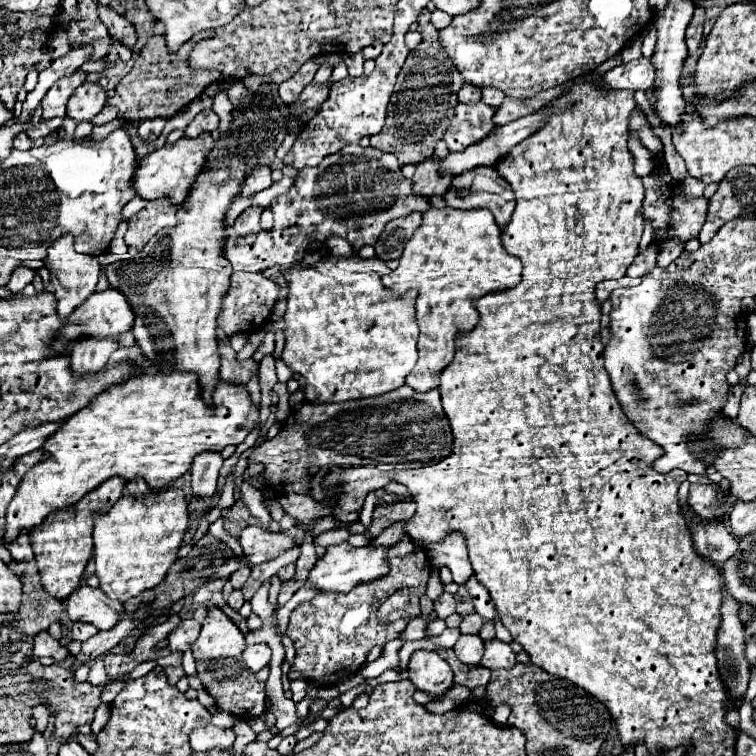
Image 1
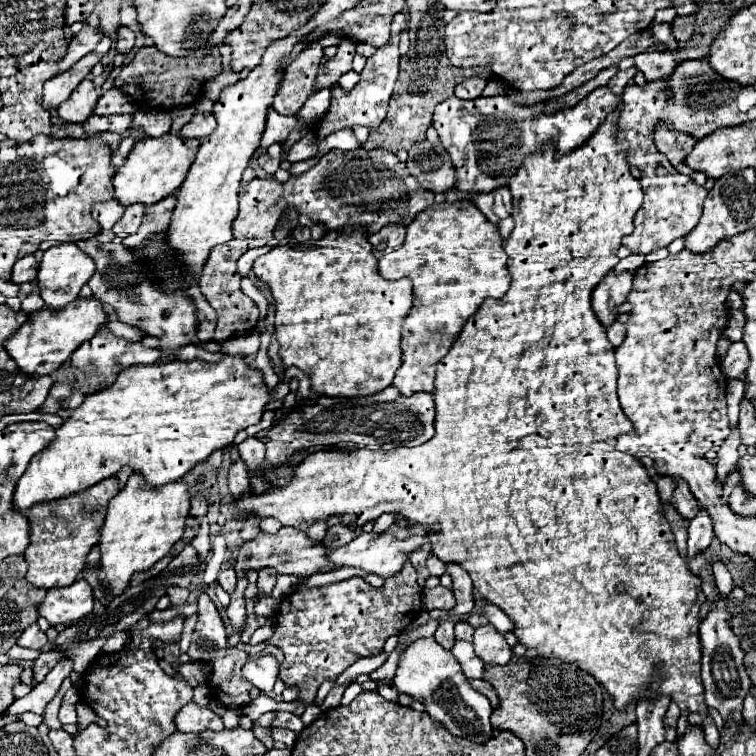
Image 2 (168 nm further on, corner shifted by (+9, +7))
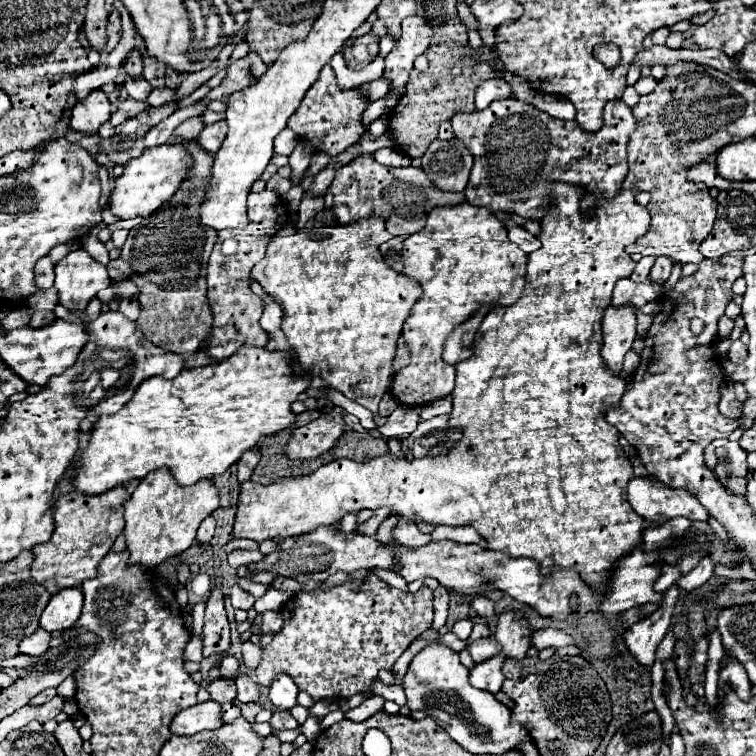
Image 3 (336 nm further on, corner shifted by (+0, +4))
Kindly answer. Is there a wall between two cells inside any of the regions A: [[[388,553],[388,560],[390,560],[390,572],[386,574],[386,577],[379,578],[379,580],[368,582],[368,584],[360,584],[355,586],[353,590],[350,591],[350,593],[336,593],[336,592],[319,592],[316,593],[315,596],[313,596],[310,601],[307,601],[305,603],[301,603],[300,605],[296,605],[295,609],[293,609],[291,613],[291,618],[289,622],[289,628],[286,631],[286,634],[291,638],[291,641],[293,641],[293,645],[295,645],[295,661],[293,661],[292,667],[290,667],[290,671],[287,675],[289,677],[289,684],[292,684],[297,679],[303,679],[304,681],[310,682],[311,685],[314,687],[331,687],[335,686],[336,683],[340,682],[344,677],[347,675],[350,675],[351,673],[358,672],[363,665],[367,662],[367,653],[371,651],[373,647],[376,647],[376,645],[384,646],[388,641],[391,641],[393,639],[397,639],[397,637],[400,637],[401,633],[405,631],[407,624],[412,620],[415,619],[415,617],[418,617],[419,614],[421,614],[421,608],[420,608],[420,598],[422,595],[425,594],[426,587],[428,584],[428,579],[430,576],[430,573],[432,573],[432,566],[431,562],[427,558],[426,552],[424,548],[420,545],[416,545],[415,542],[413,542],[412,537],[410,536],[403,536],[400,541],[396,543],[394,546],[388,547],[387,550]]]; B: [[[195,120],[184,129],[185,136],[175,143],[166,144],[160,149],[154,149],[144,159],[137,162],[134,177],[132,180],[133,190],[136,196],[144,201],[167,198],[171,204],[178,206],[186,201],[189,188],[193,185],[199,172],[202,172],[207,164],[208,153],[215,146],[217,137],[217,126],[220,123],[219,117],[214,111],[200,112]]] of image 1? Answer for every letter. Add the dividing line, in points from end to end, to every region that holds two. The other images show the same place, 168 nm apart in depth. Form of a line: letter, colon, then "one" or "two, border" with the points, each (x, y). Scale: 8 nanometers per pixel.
A: one
B: two, border (214, 134), (205, 131), (195, 137), (183, 136)

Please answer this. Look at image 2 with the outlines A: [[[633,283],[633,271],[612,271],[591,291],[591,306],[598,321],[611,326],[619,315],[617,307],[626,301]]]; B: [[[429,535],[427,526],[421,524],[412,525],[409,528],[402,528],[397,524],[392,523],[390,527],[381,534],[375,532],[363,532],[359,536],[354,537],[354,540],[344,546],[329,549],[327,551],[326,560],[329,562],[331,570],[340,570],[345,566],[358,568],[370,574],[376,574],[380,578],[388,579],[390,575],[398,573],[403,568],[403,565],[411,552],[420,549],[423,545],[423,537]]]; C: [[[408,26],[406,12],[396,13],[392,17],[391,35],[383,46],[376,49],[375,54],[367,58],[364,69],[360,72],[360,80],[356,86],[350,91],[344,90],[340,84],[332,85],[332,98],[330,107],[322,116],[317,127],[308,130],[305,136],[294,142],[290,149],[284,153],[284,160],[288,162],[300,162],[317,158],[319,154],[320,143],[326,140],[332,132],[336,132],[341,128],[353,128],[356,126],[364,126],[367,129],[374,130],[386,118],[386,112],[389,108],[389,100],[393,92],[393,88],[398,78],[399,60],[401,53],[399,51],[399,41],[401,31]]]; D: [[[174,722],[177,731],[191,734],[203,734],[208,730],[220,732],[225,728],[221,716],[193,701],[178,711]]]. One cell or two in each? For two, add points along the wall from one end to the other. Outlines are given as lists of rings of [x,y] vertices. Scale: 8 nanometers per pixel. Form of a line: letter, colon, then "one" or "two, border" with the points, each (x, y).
A: one
B: one
C: one
D: one

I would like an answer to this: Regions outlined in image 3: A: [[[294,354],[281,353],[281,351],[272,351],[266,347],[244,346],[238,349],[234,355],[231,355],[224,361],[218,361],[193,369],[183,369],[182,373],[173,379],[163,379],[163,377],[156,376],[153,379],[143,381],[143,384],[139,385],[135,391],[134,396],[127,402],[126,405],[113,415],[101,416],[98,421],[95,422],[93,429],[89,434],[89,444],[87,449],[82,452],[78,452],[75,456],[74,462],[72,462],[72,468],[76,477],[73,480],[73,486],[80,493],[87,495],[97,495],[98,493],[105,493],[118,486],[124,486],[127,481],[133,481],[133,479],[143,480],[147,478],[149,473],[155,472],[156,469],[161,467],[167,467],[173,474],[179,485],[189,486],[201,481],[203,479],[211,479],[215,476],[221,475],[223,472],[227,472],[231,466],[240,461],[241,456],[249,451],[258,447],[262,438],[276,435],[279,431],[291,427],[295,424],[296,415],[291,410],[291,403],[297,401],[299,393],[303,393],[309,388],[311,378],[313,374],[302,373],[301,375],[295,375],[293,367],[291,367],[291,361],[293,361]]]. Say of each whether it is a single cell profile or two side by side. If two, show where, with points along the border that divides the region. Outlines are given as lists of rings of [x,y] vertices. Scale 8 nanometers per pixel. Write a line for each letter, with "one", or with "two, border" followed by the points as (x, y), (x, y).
A: one

